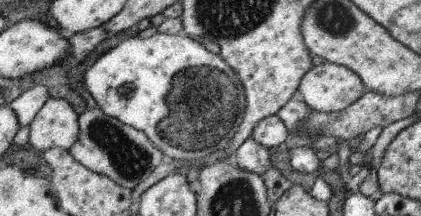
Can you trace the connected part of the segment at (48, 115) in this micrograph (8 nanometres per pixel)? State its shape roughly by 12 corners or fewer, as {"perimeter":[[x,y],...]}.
{"perimeter":[[51,98],[30,121],[28,147],[68,149],[78,114]]}

